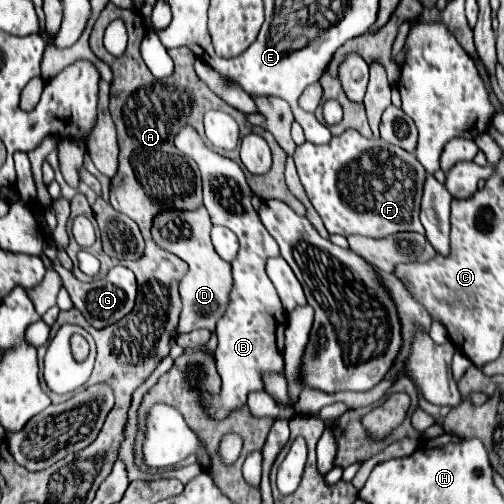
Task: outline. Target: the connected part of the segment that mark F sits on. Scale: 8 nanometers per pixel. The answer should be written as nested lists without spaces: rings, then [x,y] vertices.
[[[346,130],[340,136],[332,136],[332,140],[324,146],[314,146],[310,142],[304,142],[294,152],[294,162],[298,168],[300,182],[306,188],[306,194],[310,202],[314,204],[316,212],[324,220],[324,226],[330,234],[360,234],[370,238],[384,238],[394,232],[420,232],[424,234],[424,228],[420,224],[420,200],[422,200],[422,184],[426,182],[426,170],[418,162],[418,158],[404,148],[398,148],[394,144],[386,144],[384,140],[364,138],[360,132]]]

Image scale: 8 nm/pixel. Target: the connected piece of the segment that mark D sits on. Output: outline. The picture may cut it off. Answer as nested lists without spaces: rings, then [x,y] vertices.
[[[198,208],[192,212],[176,212],[176,210],[166,210],[162,212],[152,226],[152,236],[154,242],[160,248],[166,248],[168,252],[174,252],[178,258],[188,262],[190,270],[180,282],[180,296],[182,296],[182,314],[180,314],[180,332],[190,332],[196,328],[208,328],[214,330],[216,322],[222,318],[226,312],[228,304],[228,294],[232,290],[232,266],[230,262],[222,260],[210,242],[210,216],[206,208]]]

